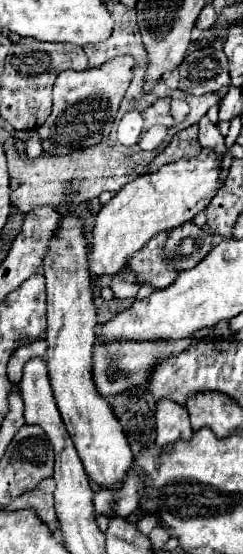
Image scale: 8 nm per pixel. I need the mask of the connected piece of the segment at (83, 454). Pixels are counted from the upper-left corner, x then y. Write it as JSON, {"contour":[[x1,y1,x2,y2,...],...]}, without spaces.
{"contour":[[69,212,67,216,61,216,61,226,57,228,57,234,53,236,53,242,49,244,49,250,45,252,45,264,43,264,43,276,47,280,45,292,47,292,47,370,49,380,55,396,55,404,61,412,61,418,67,426,67,432,71,434,77,454,85,466,87,476,103,486,103,488,121,488,123,478,127,476,133,454,129,448,129,442,123,434,123,428,119,420,115,418,111,404,107,398,101,398,97,394,97,388,93,386,93,344,95,344,95,302,91,292,91,274,87,266,87,240,85,240,85,226,81,218,75,212]]}

